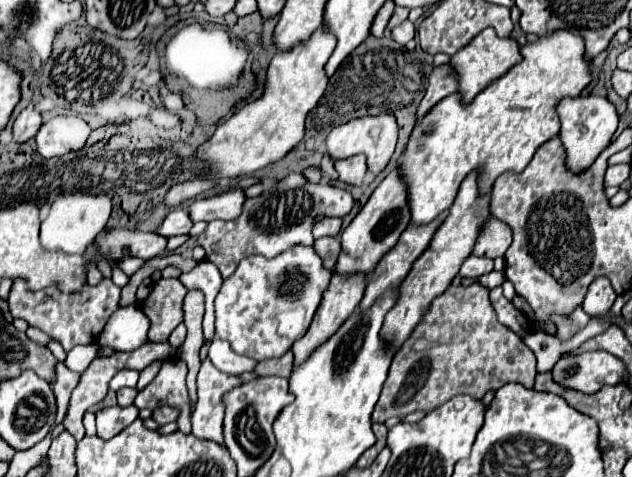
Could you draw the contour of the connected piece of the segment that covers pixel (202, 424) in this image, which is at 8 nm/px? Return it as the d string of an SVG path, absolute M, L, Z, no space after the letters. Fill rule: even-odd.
M207 357L201 362L196 384L197 403L192 415L192 435L226 447L222 439L222 421L226 409L224 395L234 387L240 387L242 379L238 375L222 373Z

